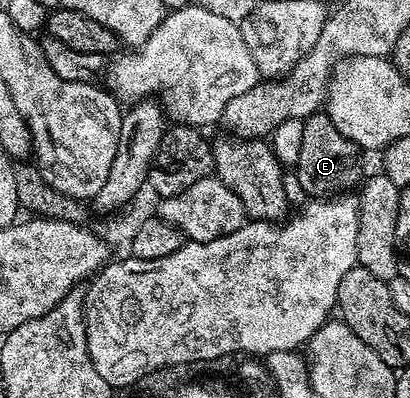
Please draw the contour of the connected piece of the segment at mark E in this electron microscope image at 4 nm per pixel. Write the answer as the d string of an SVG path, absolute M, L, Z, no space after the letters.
M319 113L310 115L305 120L304 137L300 140L300 157L296 172L307 196L333 197L355 188L363 178L362 167L358 164L360 148L351 139L344 137L344 133L336 129L336 125L332 125L329 115Z

